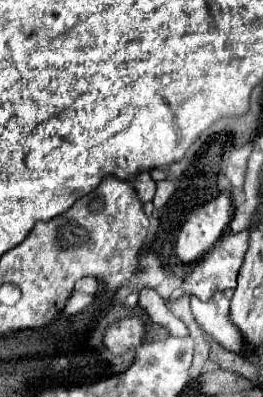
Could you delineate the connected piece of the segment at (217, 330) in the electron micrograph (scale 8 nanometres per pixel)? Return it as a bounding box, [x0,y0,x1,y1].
[192,297,242,353]

